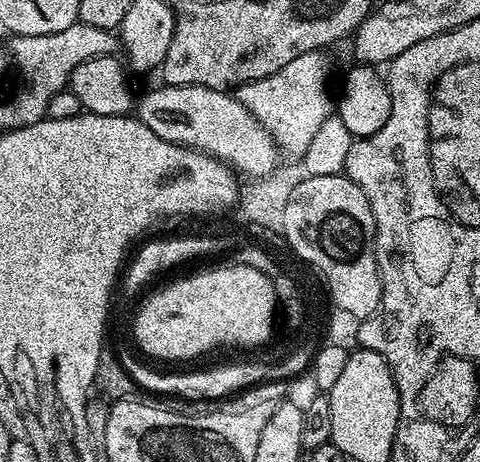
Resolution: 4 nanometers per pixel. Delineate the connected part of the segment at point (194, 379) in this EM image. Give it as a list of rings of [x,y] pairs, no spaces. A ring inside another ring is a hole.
[[[305,341],[298,345],[287,358],[281,362],[273,362],[267,364],[265,362],[239,362],[237,364],[227,364],[209,370],[201,370],[199,372],[185,372],[183,374],[171,374],[169,372],[161,372],[156,367],[148,366],[142,362],[142,359],[132,350],[119,350],[117,357],[120,364],[128,372],[128,376],[134,380],[140,389],[147,389],[157,394],[171,394],[179,398],[187,400],[209,400],[211,398],[221,398],[233,392],[237,392],[243,388],[247,388],[253,384],[257,384],[264,379],[267,380],[283,380],[291,376],[295,376],[305,371],[313,362],[317,351],[316,345],[311,344],[312,341]]]

